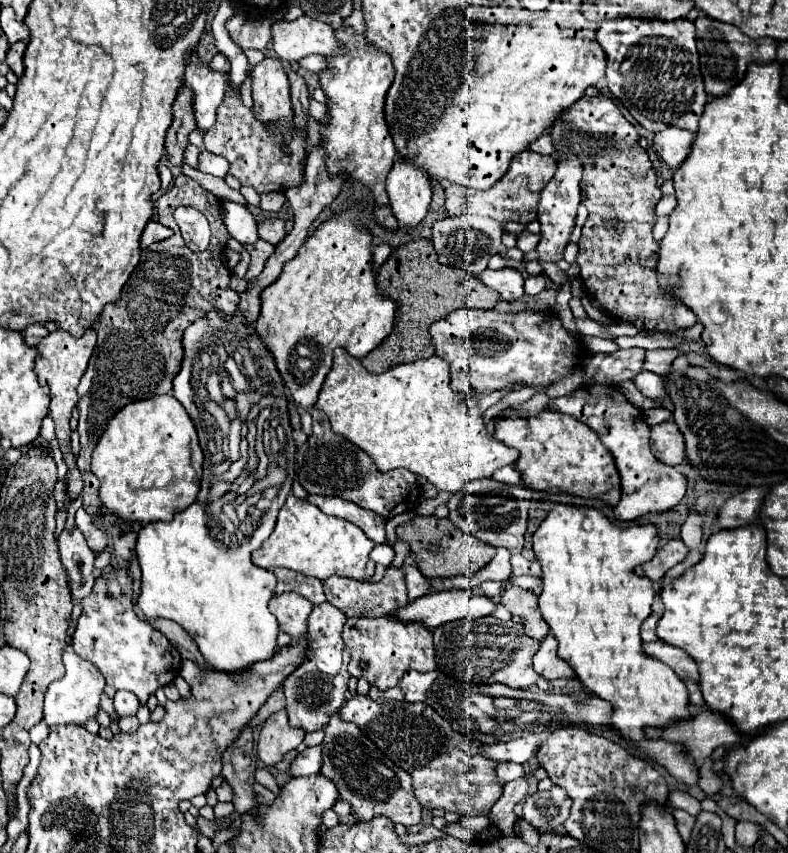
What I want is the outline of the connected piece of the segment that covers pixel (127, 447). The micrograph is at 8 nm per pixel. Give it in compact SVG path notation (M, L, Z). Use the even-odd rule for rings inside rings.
M151 397L123 407L105 429L91 471L101 481L101 503L123 521L171 521L175 511L189 507L201 483L203 451L185 407L173 397Z

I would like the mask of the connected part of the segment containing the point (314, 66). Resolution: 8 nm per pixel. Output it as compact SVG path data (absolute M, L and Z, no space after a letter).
M309 55L299 61L299 65L309 71L318 73L326 67L325 58L320 55Z

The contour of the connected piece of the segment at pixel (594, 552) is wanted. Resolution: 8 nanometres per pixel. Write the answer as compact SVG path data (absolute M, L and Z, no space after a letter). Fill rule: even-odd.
M555 505L547 519L539 525L533 535L533 551L543 569L543 593L539 595L539 609L545 623L551 627L559 641L557 655L567 661L575 677L581 681L583 691L589 691L611 703L611 729L615 729L631 747L637 747L645 757L663 765L677 781L695 785L699 781L699 769L679 743L651 741L645 735L647 727L663 729L677 721L687 721L689 713L689 691L685 683L663 663L643 655L639 627L649 617L655 599L653 583L645 577L637 577L633 569L649 561L657 551L659 535L653 525L635 525L629 529L615 527L607 517L591 507Z

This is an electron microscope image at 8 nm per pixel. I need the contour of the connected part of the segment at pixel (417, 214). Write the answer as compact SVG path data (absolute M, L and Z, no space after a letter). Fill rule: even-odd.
M397 159L389 171L387 195L399 227L417 227L431 203L431 181L421 169L413 169L411 161Z

